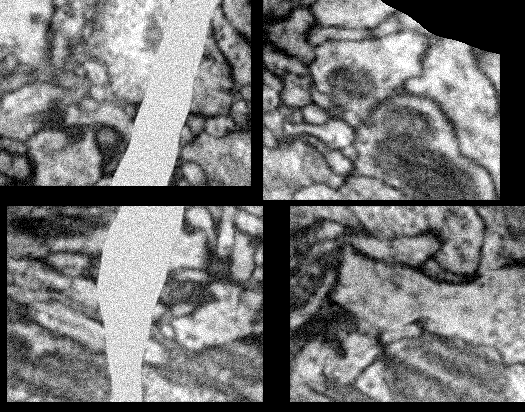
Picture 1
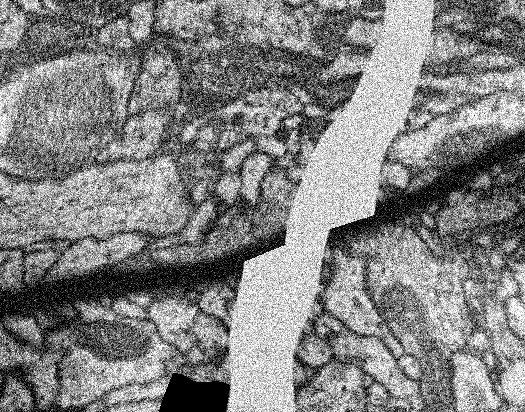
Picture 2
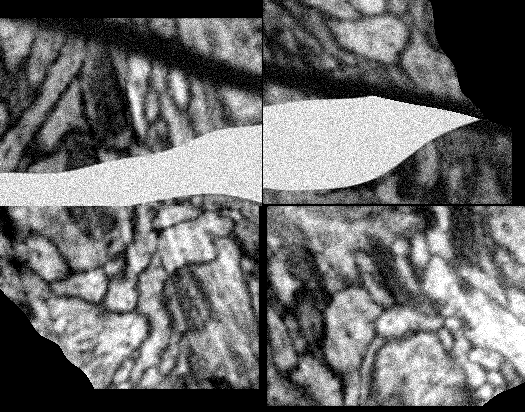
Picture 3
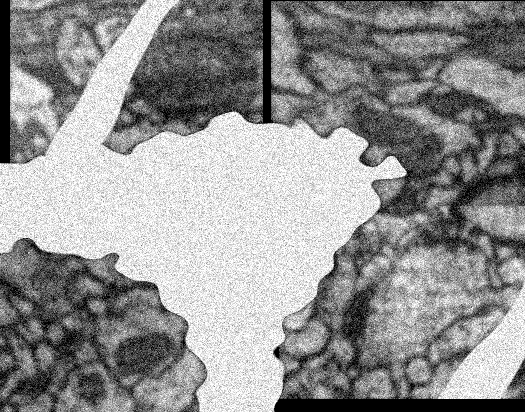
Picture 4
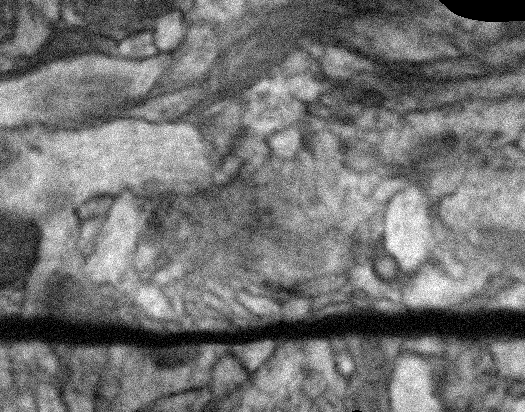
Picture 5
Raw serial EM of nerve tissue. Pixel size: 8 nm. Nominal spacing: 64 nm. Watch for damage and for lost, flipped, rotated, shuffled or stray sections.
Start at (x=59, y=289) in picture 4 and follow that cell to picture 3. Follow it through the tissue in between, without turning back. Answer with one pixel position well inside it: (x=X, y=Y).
(x=302, y=210)

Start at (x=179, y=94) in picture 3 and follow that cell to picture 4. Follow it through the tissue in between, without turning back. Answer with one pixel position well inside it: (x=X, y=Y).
(x=151, y=327)

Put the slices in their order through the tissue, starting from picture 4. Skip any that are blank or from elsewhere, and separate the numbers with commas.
4, 1, 2, 5, 3

